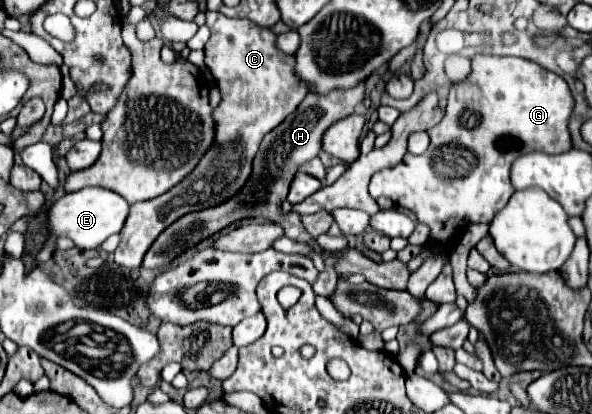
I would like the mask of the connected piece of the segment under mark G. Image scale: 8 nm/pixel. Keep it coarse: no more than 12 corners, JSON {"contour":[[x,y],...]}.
{"contour":[[475,54],[429,148],[373,174],[445,256],[427,300],[455,302],[449,220],[487,224],[533,150],[571,150],[573,96],[525,58]]}

